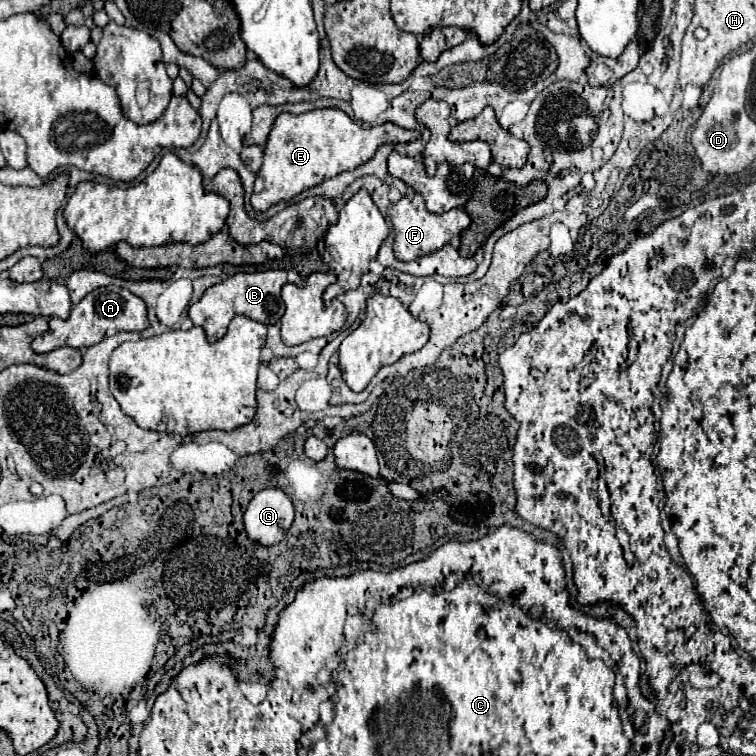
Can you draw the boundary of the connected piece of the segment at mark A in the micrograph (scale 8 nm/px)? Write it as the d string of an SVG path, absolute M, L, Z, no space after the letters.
M104 286L104 288L90 292L78 306L74 306L68 320L60 320L52 316L48 324L50 324L48 332L42 332L32 342L32 350L36 354L46 354L62 346L90 348L98 344L100 340L114 336L118 332L124 332L124 330L142 332L144 328L148 328L148 318L146 318L146 304L138 296L118 286Z

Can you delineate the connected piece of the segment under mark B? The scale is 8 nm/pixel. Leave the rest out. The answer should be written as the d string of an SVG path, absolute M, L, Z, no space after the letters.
M266 270L266 272L254 272L254 274L234 274L232 278L210 286L204 292L204 296L196 304L190 306L188 316L194 322L194 326L202 326L206 330L208 342L220 340L226 334L230 320L238 314L248 316L266 326L276 324L284 314L284 302L280 298L280 290L288 282L296 286L304 284L304 280L294 270Z

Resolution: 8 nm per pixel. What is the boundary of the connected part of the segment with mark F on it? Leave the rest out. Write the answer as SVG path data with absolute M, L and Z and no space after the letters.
M420 194L404 196L400 202L392 204L388 208L388 218L392 220L392 228L394 228L394 254L398 260L404 262L440 250L444 244L450 242L452 236L458 236L462 230L470 226L470 216L462 208L454 208L444 214L432 214L424 208L424 198Z

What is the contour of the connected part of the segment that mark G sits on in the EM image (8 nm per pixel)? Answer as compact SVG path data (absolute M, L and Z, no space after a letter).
M280 488L260 490L244 510L248 538L262 546L278 544L294 520L294 506Z

